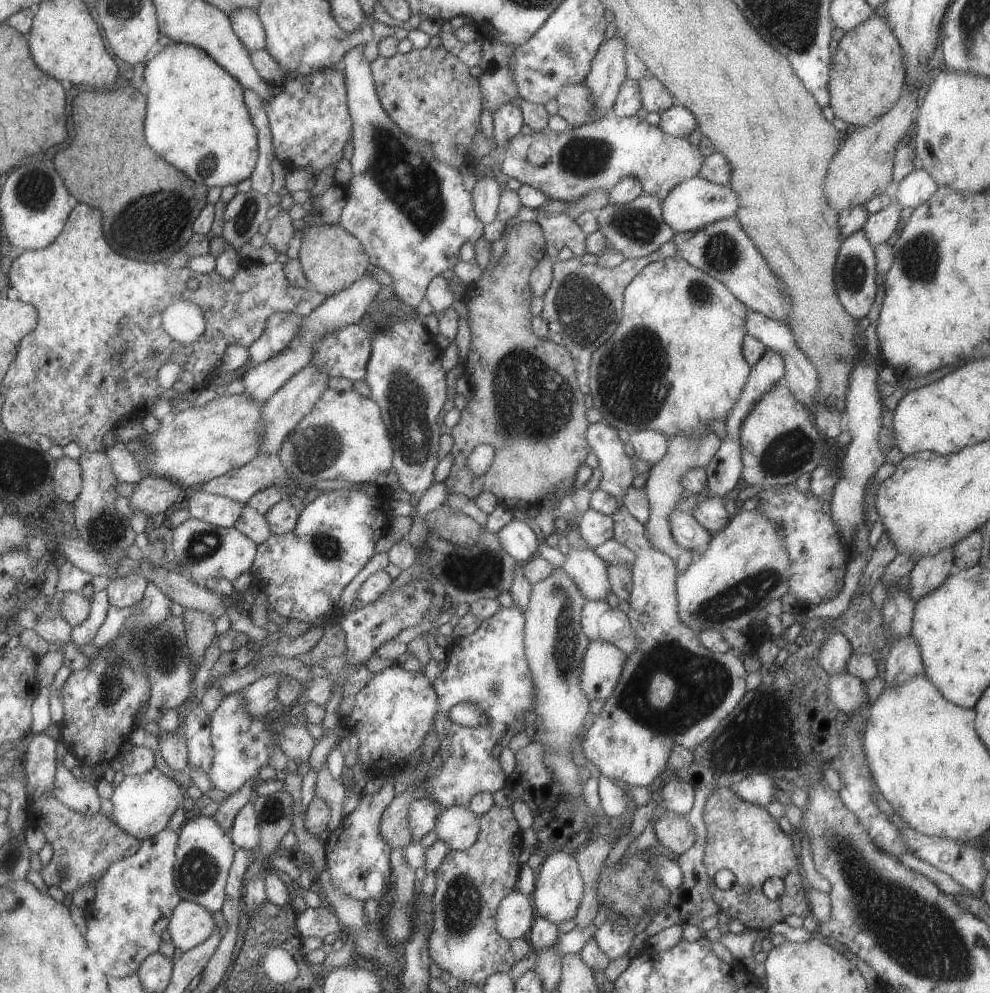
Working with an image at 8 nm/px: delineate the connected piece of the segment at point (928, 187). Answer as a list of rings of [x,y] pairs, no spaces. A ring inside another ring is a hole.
[[[924,169],[913,170],[903,180],[897,182],[894,200],[902,207],[912,209],[920,206],[931,194],[937,190],[938,185],[929,177]]]

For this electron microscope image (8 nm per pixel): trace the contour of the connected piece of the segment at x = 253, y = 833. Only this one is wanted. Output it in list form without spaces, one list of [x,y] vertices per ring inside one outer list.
[[[252,800],[236,812],[228,835],[236,847],[256,850],[260,841],[260,828]]]

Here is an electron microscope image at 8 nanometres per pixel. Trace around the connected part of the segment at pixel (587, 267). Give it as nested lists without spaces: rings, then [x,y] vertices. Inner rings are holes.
[[[668,241],[648,256],[626,259],[611,269],[597,264],[580,264],[579,258],[574,255],[569,260],[553,261],[552,280],[542,297],[543,310],[539,316],[545,320],[549,331],[561,337],[561,345],[572,357],[576,380],[583,395],[589,394],[588,379],[593,352],[613,335],[620,322],[625,288],[647,264],[673,256],[676,256],[675,246]]]

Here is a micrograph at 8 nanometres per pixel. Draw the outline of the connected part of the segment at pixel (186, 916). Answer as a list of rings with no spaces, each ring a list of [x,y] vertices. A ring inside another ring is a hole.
[[[179,901],[166,930],[175,949],[186,951],[201,944],[214,929],[213,915],[191,901]]]

